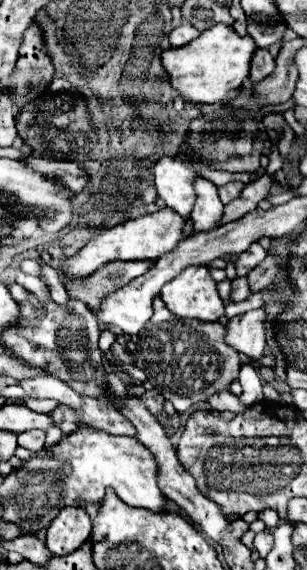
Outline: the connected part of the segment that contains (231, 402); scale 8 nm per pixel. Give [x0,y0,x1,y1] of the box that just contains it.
[205,390,245,414]

